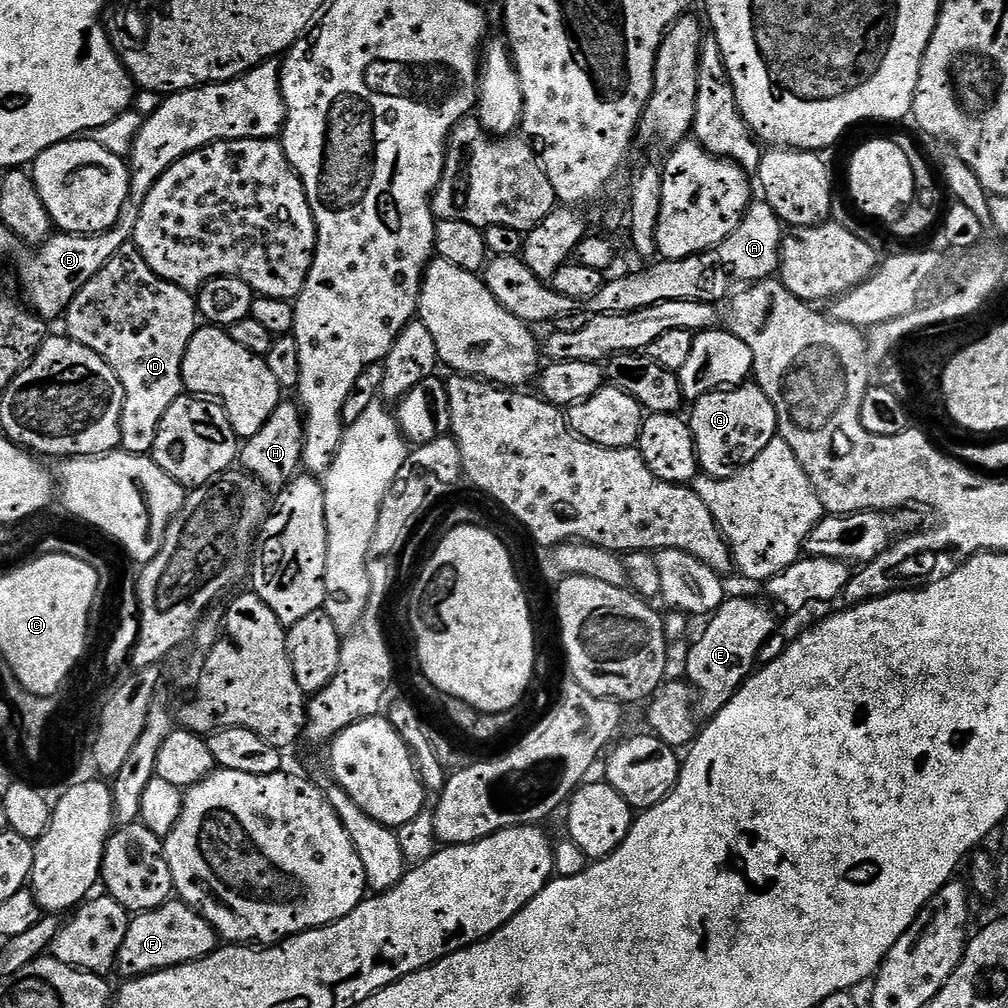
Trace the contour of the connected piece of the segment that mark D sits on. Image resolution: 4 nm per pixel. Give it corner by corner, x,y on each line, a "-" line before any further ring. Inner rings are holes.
128,246
111,253
106,266
102,266
102,270
98,270
98,274
94,274
94,278
90,278
82,290
78,290
68,307
67,320
67,335
94,350
94,354
98,354
98,358
102,358
106,366
114,370
118,382
122,382
124,401
120,448
130,454
149,455
154,438
158,438
158,426
162,426
162,418
166,418
166,410
170,410
170,406
174,406
176,399
185,391
182,362
186,358
190,338
198,327
197,297
154,274
154,270
146,266
142,254
135,247

